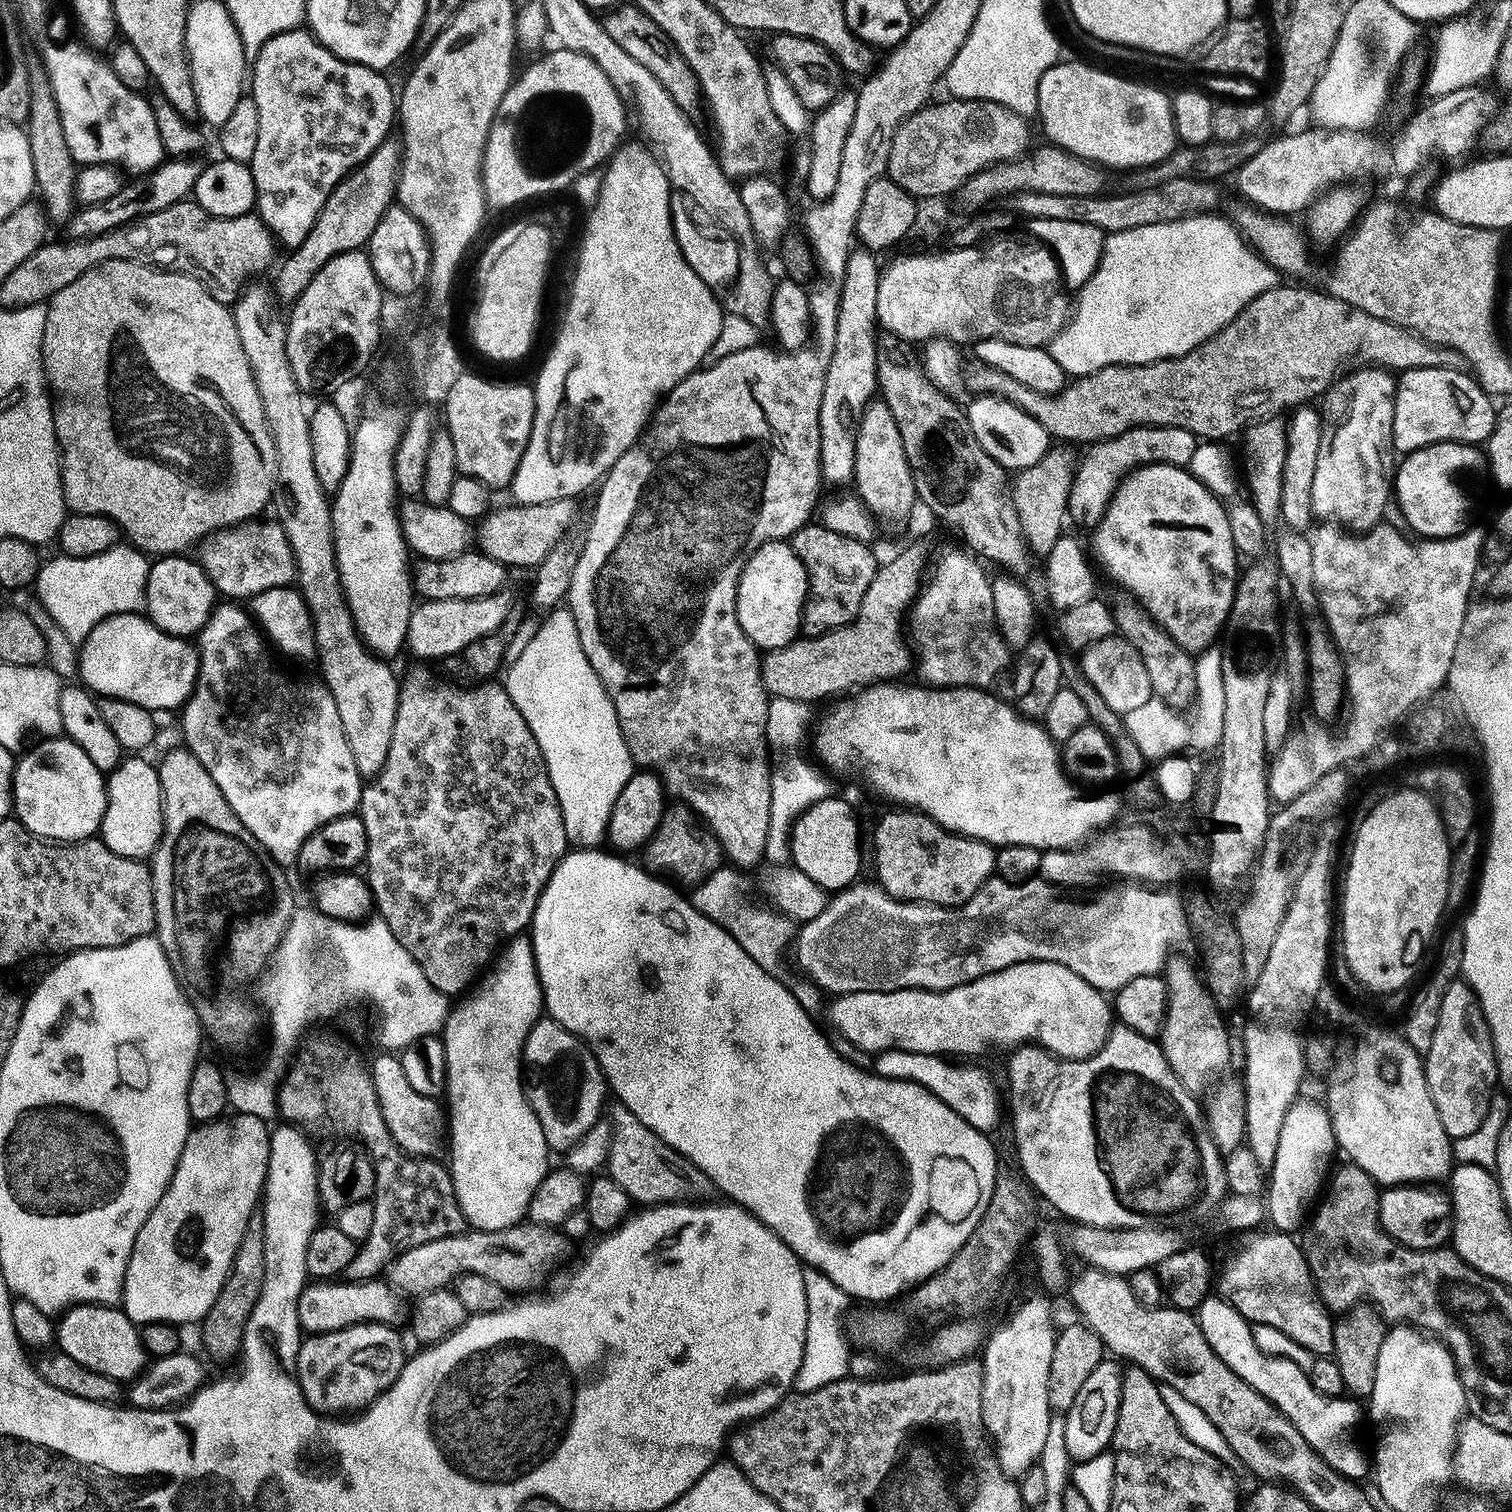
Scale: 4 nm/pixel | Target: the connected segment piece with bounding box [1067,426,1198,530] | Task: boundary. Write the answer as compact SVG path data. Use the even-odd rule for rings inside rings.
M1138 426L1114 438L1087 445L1085 456L1079 457L1068 495L1067 519L1080 528L1091 530L1106 514L1106 506L1116 488L1136 468L1147 464L1179 464L1188 466L1194 456L1198 438L1190 430L1178 426Z

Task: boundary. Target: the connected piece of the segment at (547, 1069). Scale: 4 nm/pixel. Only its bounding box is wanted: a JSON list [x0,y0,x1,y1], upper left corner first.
[522,1018,609,1153]

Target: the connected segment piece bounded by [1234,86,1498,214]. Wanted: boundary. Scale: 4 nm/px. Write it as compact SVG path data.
M1475 86L1454 90L1445 96L1429 99L1425 108L1420 108L1412 118L1405 122L1404 129L1392 140L1392 152L1383 148L1367 131L1325 131L1317 126L1310 127L1309 132L1292 132L1289 136L1280 136L1277 140L1261 143L1258 154L1244 161L1235 169L1234 181L1236 188L1245 196L1249 205L1255 206L1265 212L1273 214L1292 214L1288 212L1303 213L1318 197L1333 186L1352 182L1358 176L1374 175L1380 170L1392 172L1396 176L1411 177L1417 173L1424 164L1424 159L1435 152L1444 156L1464 156L1472 147L1477 147L1480 134L1492 123L1498 112L1496 96L1487 92L1484 86Z

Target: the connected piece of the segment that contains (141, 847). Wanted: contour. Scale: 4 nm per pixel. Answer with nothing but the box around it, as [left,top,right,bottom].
[99,754,163,861]

